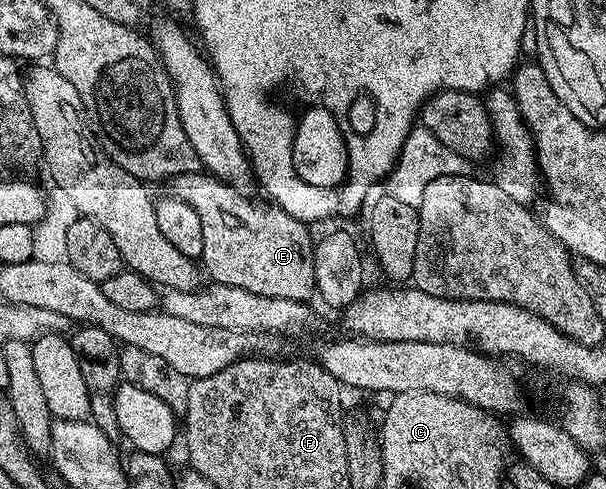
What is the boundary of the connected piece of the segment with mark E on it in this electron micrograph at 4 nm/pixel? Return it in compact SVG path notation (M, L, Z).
M200 169L193 173L181 173L173 180L173 195L193 207L201 219L204 233L205 271L214 282L233 285L233 289L249 289L249 293L261 293L261 297L283 297L285 301L302 303L316 294L315 289L315 245L311 239L312 228L297 217L285 213L274 203L254 203L244 192L223 183L215 176Z

